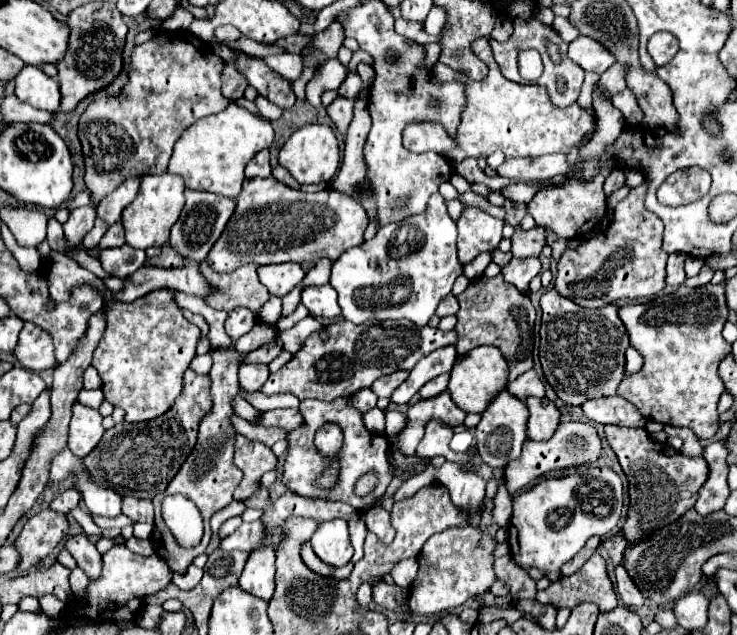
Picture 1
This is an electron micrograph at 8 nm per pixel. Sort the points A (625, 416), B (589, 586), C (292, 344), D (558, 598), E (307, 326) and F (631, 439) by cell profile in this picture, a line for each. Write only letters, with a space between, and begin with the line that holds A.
A
B D
C E
F

